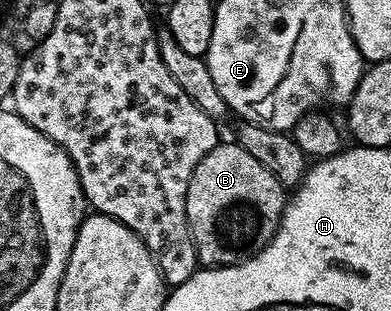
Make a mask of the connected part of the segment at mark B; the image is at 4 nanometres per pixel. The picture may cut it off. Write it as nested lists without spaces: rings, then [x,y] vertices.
[[[236,141],[218,142],[217,146],[195,165],[195,173],[191,173],[191,181],[187,189],[187,221],[189,232],[195,245],[197,262],[202,268],[226,267],[232,263],[242,263],[255,253],[259,253],[273,239],[281,214],[285,211],[287,189],[271,173],[271,169],[263,169],[247,149],[243,149]]]

